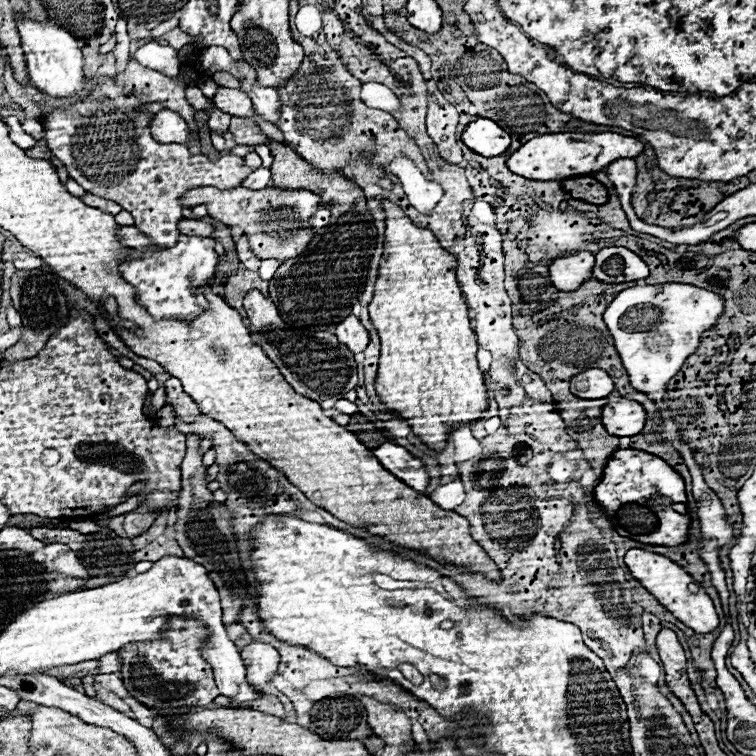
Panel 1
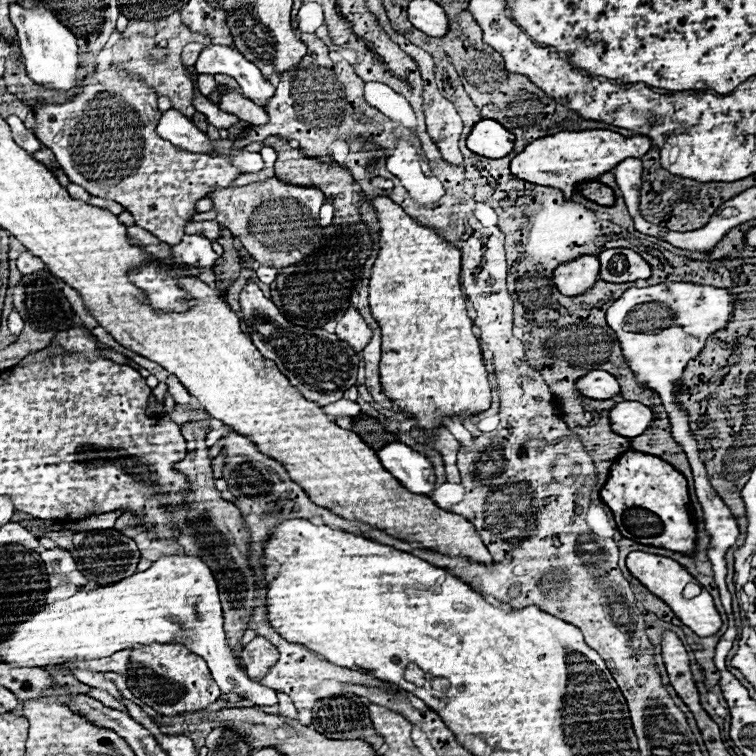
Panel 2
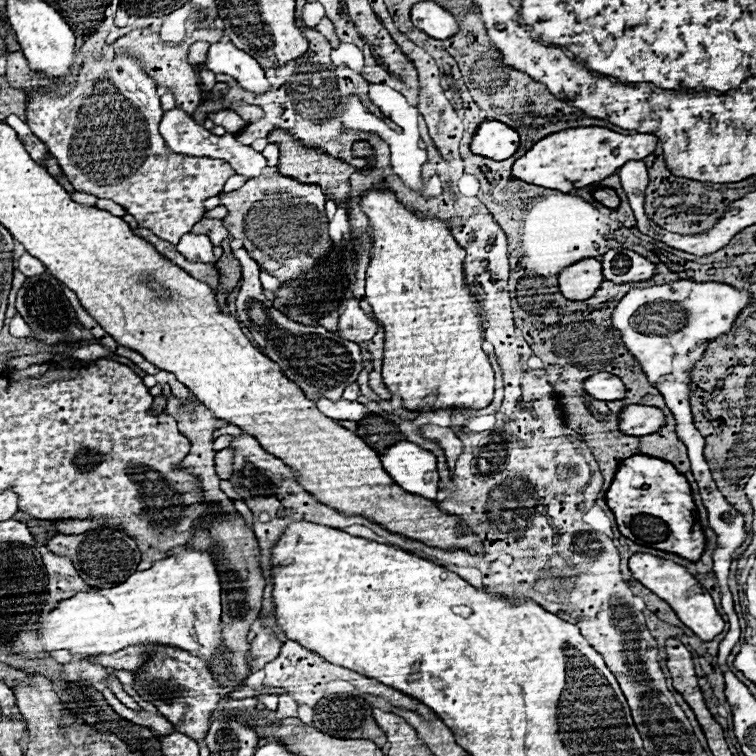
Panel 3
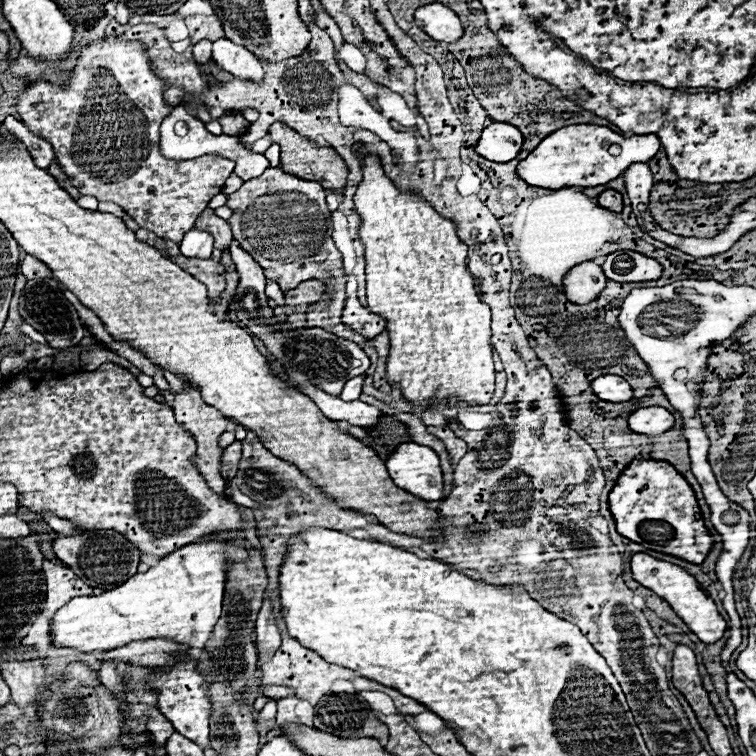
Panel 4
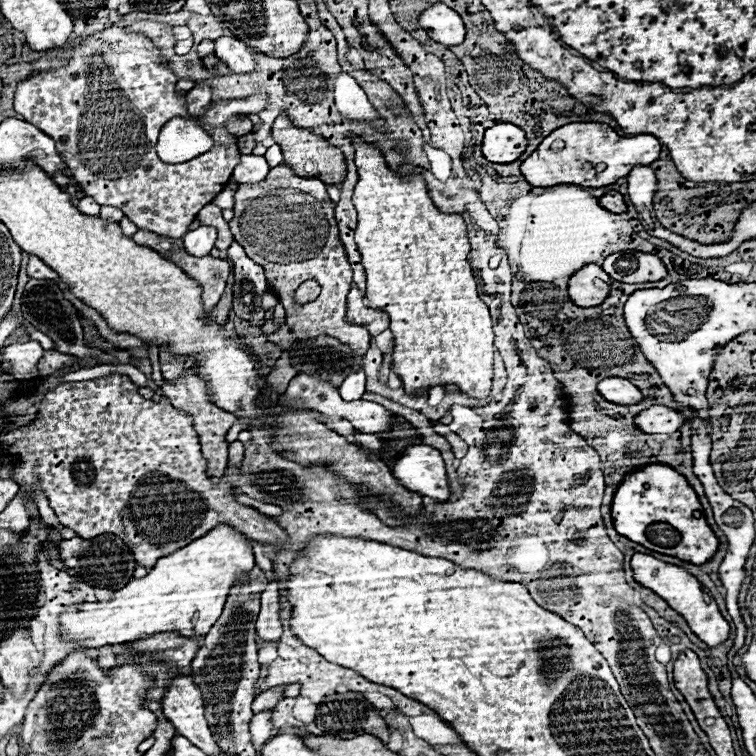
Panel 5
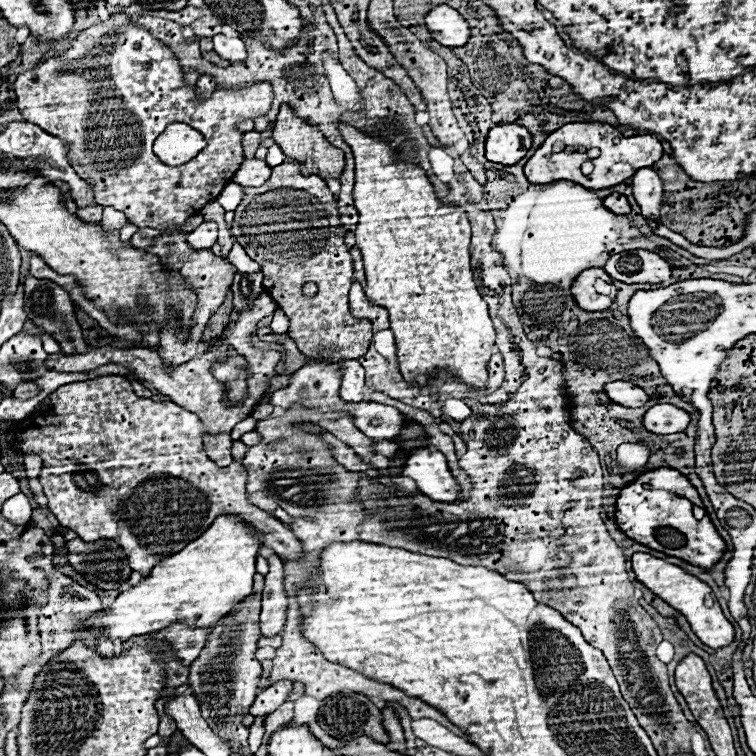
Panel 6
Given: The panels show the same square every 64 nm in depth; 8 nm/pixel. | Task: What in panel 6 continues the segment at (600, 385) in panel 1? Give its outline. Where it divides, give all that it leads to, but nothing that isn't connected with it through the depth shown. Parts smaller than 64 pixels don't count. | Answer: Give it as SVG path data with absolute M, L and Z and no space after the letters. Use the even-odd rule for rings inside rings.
M610 382L604 386L604 392L608 394L608 398L620 406L626 406L626 408L642 408L648 404L650 396L640 388L640 386L634 386L630 382Z

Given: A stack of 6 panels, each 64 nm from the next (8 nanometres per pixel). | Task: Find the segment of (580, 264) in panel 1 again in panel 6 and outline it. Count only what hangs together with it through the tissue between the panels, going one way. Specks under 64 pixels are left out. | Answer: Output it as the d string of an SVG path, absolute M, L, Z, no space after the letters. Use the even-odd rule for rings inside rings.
M588 268L572 284L572 296L586 312L604 312L616 300L616 286L602 268Z

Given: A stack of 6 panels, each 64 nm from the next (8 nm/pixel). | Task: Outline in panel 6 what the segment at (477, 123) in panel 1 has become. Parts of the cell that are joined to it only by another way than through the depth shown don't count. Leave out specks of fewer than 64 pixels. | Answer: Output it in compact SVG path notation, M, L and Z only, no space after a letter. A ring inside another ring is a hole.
M498 124L488 132L486 158L496 164L512 166L520 162L532 146L532 134L520 124Z

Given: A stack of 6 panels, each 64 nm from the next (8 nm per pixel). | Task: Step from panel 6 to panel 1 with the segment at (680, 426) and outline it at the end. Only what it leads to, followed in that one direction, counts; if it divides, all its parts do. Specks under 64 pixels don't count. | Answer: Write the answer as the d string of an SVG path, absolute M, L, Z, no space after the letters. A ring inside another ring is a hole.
M620 398L618 402L606 404L602 410L602 422L612 436L636 436L644 428L646 410L634 400Z

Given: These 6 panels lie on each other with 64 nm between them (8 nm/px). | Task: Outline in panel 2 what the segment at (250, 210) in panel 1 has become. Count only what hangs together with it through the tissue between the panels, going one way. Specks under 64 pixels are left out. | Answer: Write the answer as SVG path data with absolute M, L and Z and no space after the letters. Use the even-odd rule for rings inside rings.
M272 176L242 188L222 188L222 192L214 192L214 196L208 198L212 198L214 210L218 212L216 220L228 228L234 238L240 238L246 252L264 266L280 272L300 264L320 248L324 228L318 224L318 216L324 194L318 188L294 186Z

